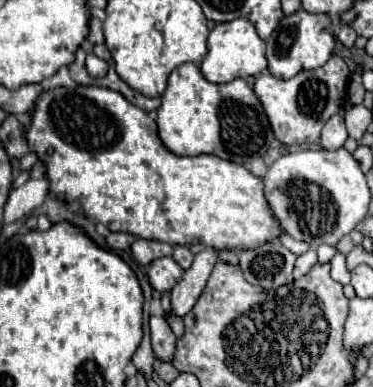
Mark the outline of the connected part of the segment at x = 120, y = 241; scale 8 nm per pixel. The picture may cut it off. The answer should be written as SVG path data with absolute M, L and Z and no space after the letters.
M110 233L110 235L106 237L106 241L108 241L108 247L110 247L110 249L122 251L122 249L128 249L128 247L136 241L136 237L130 235L130 233Z

